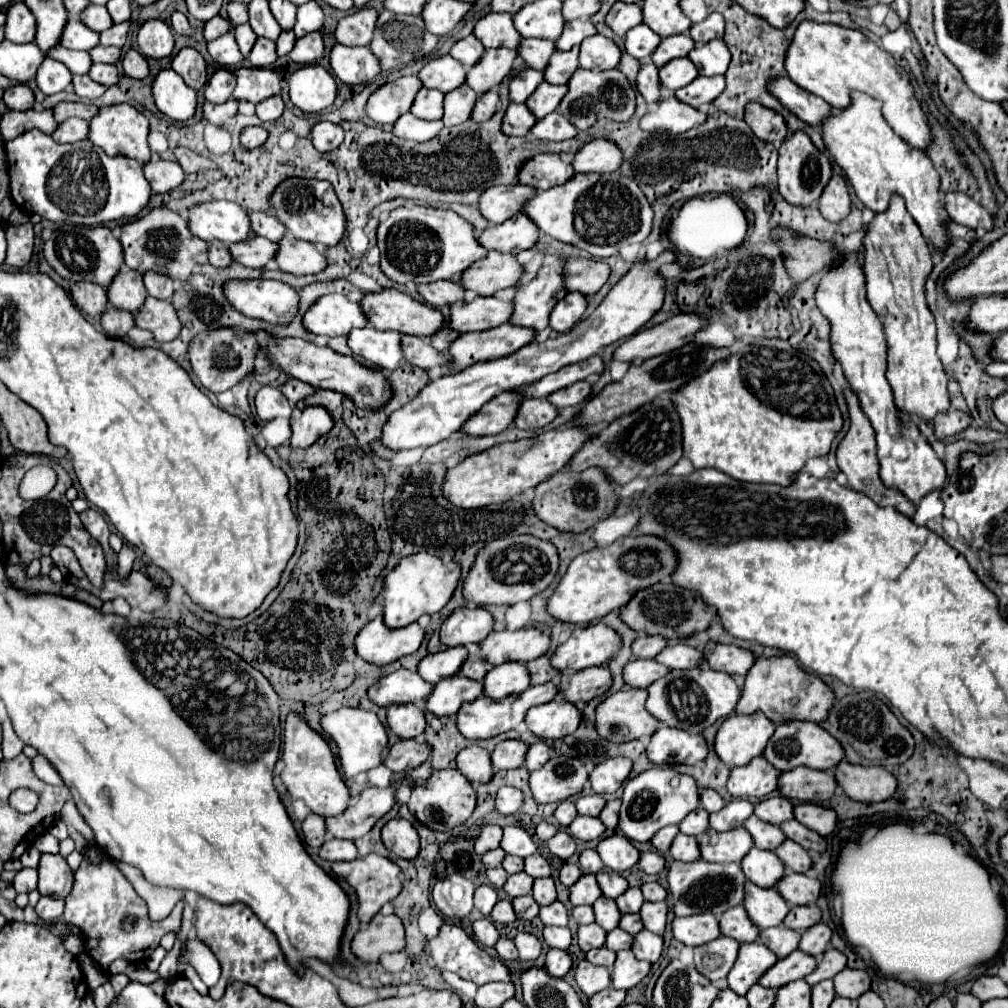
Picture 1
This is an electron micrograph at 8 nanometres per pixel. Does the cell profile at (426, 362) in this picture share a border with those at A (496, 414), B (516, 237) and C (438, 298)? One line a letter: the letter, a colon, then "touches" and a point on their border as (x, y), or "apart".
A: apart
B: apart
C: apart

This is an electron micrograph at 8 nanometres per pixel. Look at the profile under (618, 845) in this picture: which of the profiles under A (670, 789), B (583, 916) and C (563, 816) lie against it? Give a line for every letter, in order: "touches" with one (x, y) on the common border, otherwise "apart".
A: touches (627, 838)
B: apart
C: apart

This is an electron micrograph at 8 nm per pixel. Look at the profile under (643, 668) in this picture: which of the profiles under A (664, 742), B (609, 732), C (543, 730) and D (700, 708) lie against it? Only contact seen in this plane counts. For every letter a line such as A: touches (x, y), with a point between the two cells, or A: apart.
A: apart
B: touches (635, 688)
C: apart
D: touches (656, 680)

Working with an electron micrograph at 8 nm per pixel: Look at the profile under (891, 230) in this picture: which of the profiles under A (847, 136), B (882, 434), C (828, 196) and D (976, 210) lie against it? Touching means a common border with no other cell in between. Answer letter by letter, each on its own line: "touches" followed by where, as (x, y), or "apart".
A: touches (909, 214)
B: touches (885, 346)
C: apart
D: apart

